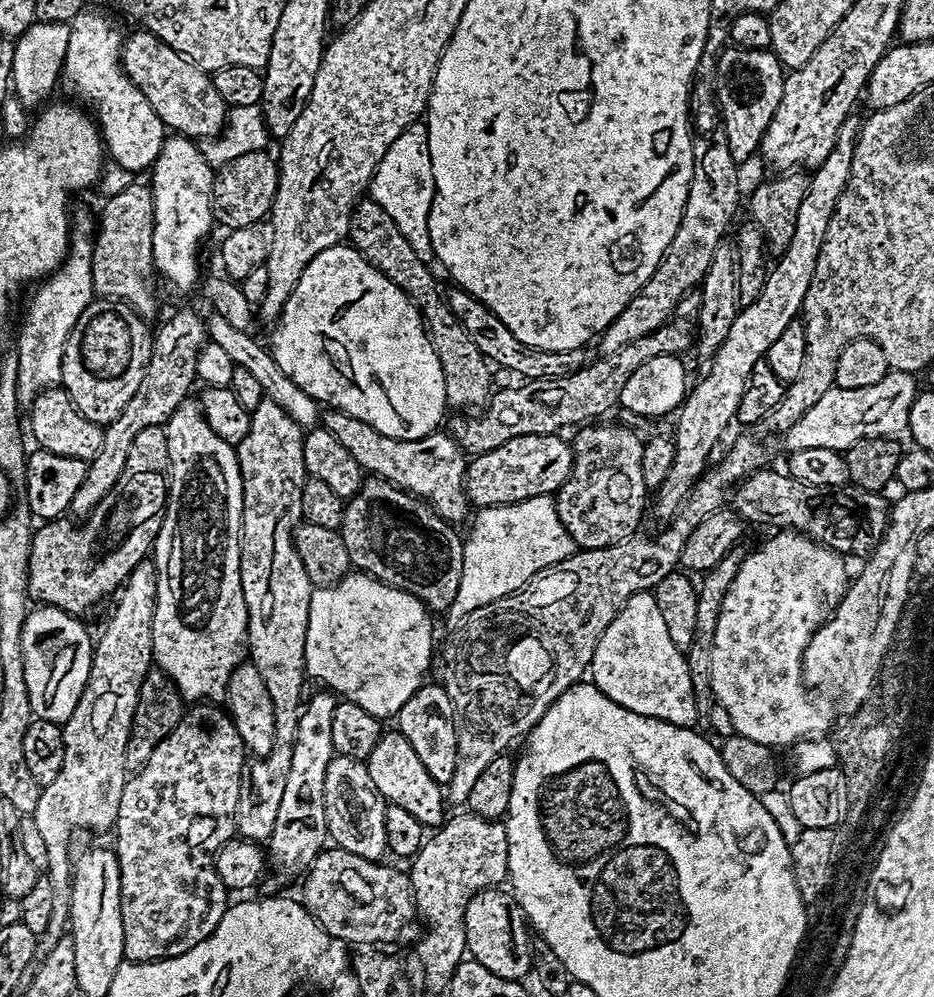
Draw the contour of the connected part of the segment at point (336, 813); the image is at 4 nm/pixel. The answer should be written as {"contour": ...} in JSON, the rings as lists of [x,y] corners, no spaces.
{"contour":[[[333,756],[330,766],[326,766],[326,826],[335,847],[350,850],[350,854],[358,854],[367,860],[383,861],[388,852],[385,807],[386,801],[374,786],[365,761],[349,756]]]}

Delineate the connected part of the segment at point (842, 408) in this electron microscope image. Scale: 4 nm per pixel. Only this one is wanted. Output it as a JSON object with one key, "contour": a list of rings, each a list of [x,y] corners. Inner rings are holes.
{"contour":[[[890,370],[885,378],[872,386],[851,390],[833,385],[790,430],[783,433],[782,440],[787,451],[793,453],[821,447],[844,453],[867,437],[889,439],[901,435],[907,429],[910,408],[918,395],[916,380],[913,373]]]}

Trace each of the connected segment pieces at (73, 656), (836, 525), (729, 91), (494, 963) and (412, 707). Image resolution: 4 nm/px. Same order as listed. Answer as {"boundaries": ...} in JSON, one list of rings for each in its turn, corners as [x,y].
{"boundaries":[[[[36,606],[29,611],[22,626],[22,650],[26,690],[30,692],[30,706],[35,719],[63,725],[74,714],[74,706],[84,693],[90,678],[94,636],[84,629],[83,619],[71,612],[51,606]]],[[[771,467],[760,468],[753,476],[748,477],[747,480],[743,481],[735,489],[734,500],[736,496],[736,504],[734,503],[735,511],[739,512],[741,516],[744,517],[745,521],[752,522],[752,520],[769,520],[773,524],[773,529],[776,530],[791,530],[793,532],[803,532],[804,535],[809,536],[811,540],[815,540],[816,543],[821,544],[822,547],[828,548],[832,552],[838,552],[841,554],[849,554],[848,552],[853,552],[854,555],[860,556],[859,558],[867,557],[873,551],[875,551],[878,546],[878,542],[884,536],[884,531],[888,525],[888,514],[890,511],[889,501],[884,501],[885,498],[881,493],[878,492],[862,492],[851,490],[845,490],[844,488],[819,488],[818,486],[810,486],[806,482],[798,482],[798,478],[785,474],[783,471],[772,472]]],[[[728,46],[716,57],[716,105],[720,107],[720,122],[730,142],[730,154],[734,154],[737,162],[757,155],[770,118],[774,118],[774,110],[778,110],[785,75],[780,59],[766,48]]],[[[499,887],[485,888],[469,902],[464,915],[466,952],[471,959],[482,962],[490,974],[498,974],[498,978],[507,980],[523,981],[524,975],[527,972],[529,975],[534,968],[534,940],[528,937],[530,925],[524,911],[510,903],[507,891],[500,891],[504,890]]],[[[425,683],[408,699],[406,706],[398,714],[398,731],[414,746],[414,754],[418,754],[422,766],[426,766],[426,774],[434,778],[441,786],[446,786],[454,778],[454,770],[458,766],[458,734],[456,733],[456,711],[448,691],[439,683]]]]}

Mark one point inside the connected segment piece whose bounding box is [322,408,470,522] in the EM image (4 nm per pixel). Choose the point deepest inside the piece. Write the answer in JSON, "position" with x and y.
{"position":[432,468]}

